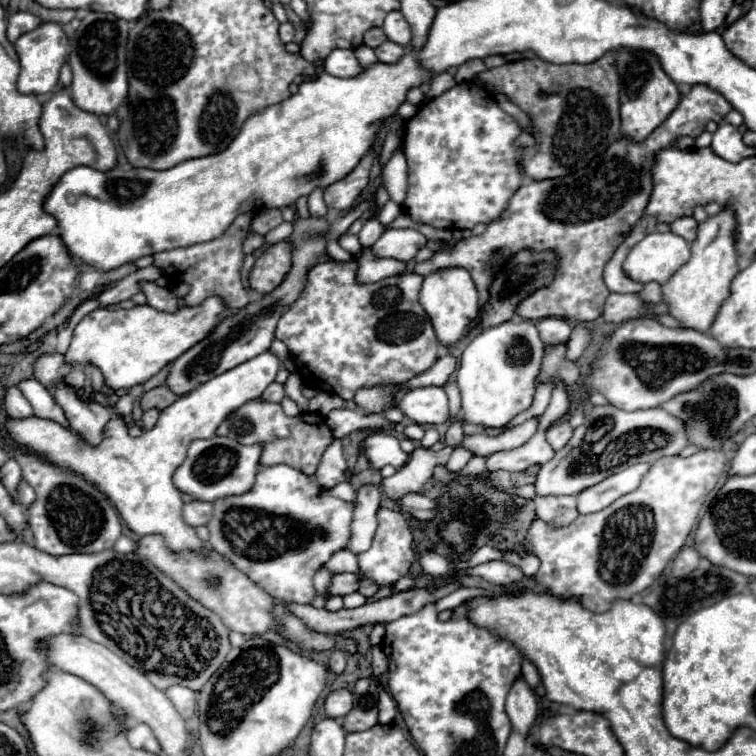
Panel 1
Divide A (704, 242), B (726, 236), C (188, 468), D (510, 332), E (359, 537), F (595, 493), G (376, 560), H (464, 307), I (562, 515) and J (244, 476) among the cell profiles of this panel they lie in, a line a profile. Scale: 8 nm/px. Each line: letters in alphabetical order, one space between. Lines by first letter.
A B
C J
D
E
F
G
H
I

